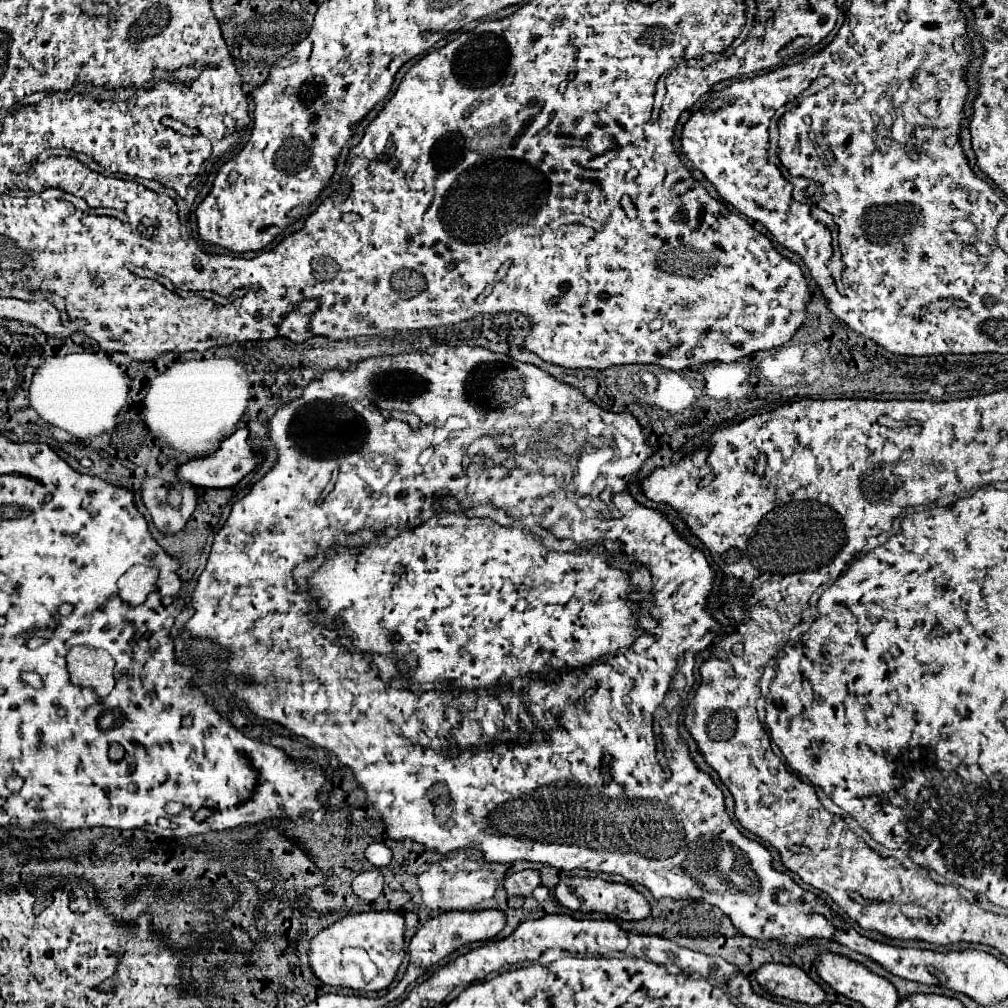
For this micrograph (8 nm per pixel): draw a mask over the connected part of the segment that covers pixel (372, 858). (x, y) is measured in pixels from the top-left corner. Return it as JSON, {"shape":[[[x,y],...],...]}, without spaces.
{"shape":[[[374,842],[365,851],[365,856],[374,867],[384,867],[392,859],[392,851],[381,842]]]}

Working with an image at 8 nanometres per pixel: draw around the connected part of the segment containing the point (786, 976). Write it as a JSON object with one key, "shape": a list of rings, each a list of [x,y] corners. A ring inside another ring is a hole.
{"shape":[[[766,963],[756,971],[758,983],[776,997],[800,1001],[806,1005],[820,1005],[826,997],[822,987],[814,983],[800,967]]]}

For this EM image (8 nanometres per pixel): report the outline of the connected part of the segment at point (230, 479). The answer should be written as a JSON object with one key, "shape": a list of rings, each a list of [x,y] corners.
{"shape":[[[238,429],[234,435],[230,435],[228,439],[222,441],[218,451],[214,451],[208,457],[196,457],[196,459],[190,459],[190,461],[178,465],[176,473],[178,473],[178,479],[190,481],[194,487],[216,487],[216,489],[222,489],[222,487],[234,487],[260,461],[262,459],[258,455],[254,455],[254,449],[248,443],[248,429]]]}

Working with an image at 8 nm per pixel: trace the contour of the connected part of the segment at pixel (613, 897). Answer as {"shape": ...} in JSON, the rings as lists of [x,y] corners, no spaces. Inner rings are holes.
{"shape":[[[564,877],[554,889],[554,897],[566,909],[584,913],[606,913],[624,921],[638,921],[650,915],[650,905],[646,897],[628,883],[610,883],[604,879],[590,879],[590,877]]]}

